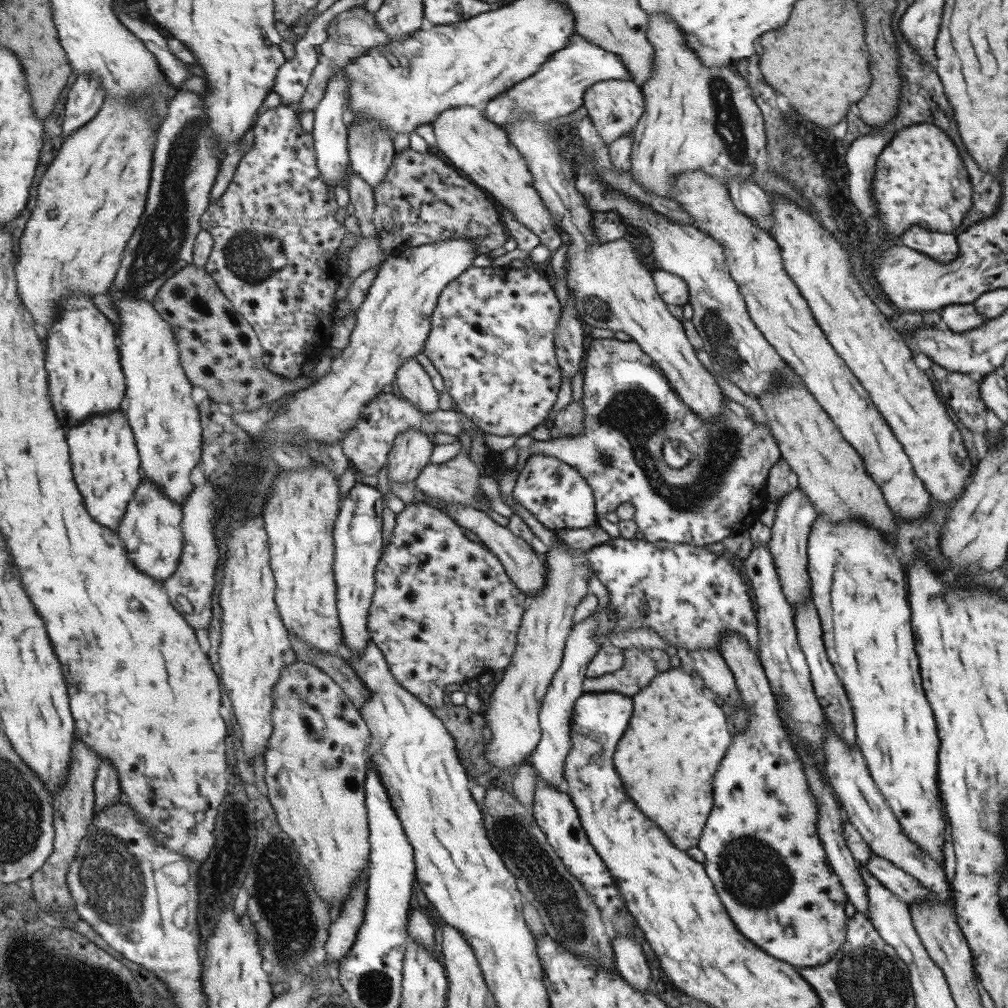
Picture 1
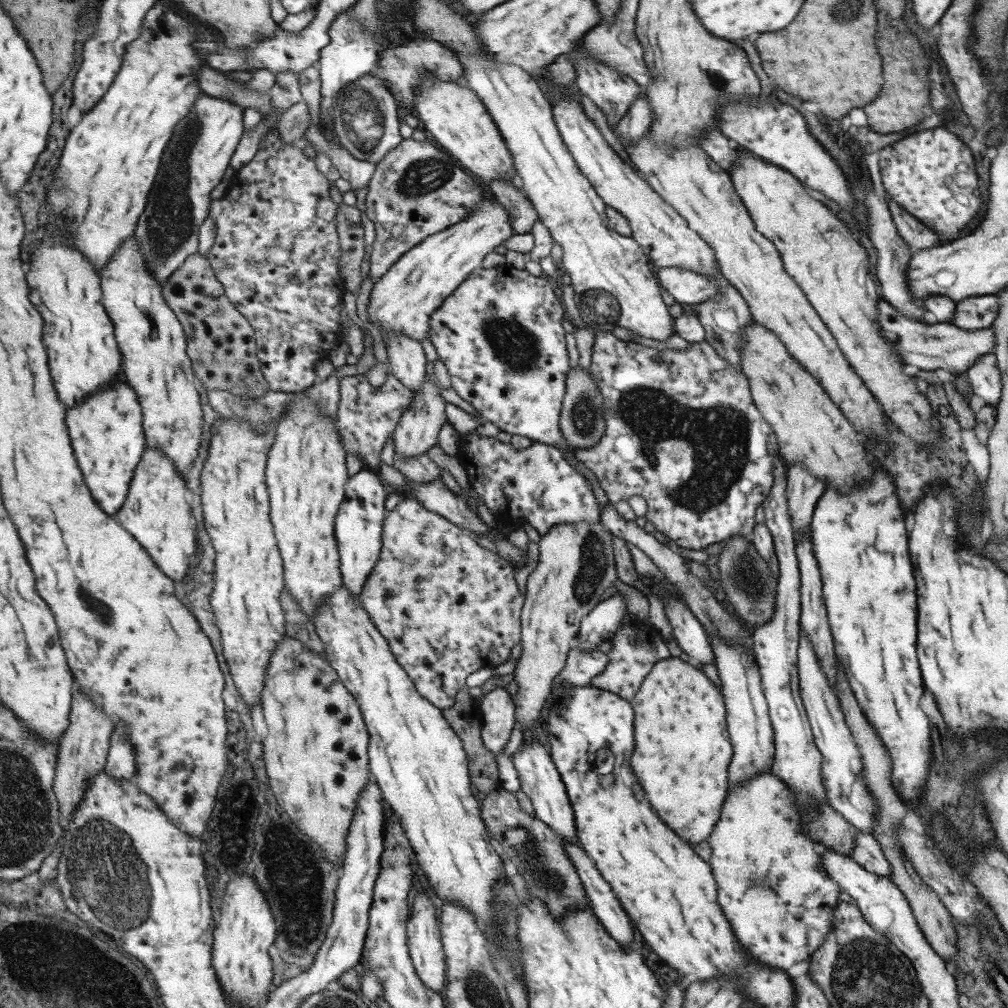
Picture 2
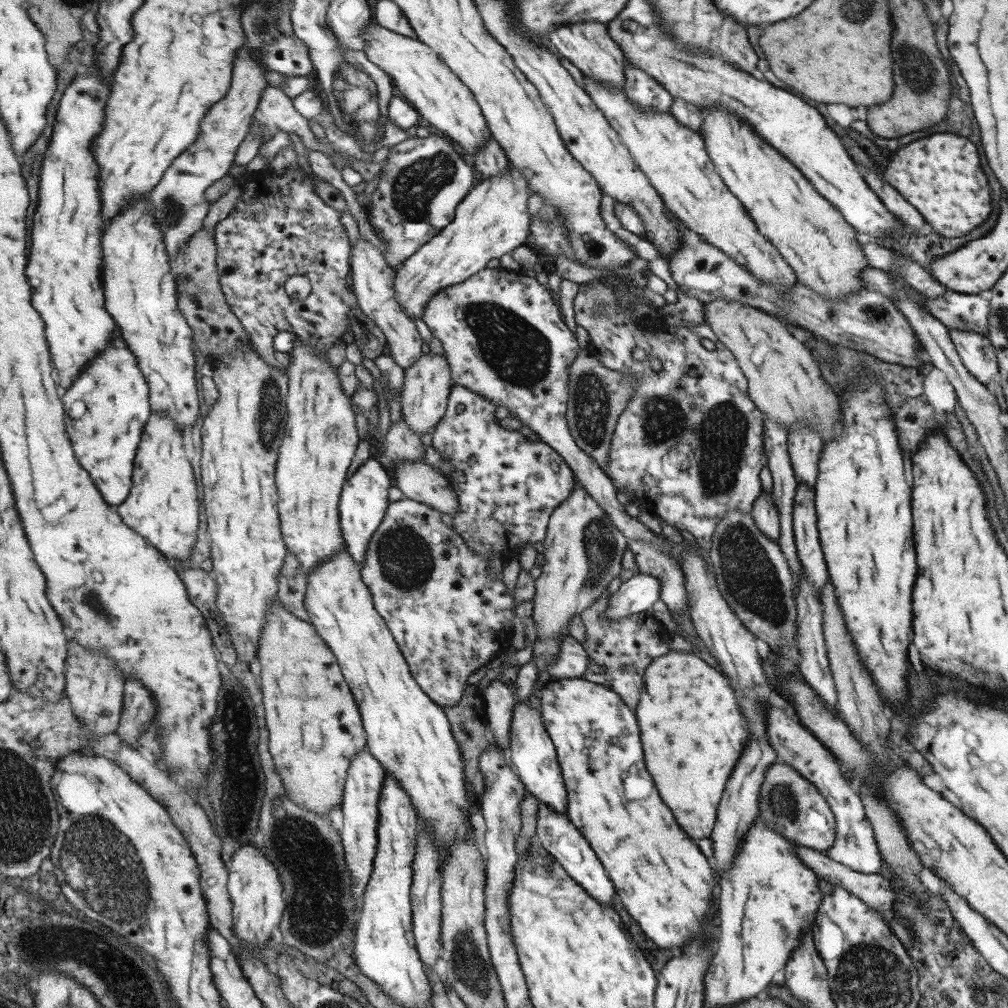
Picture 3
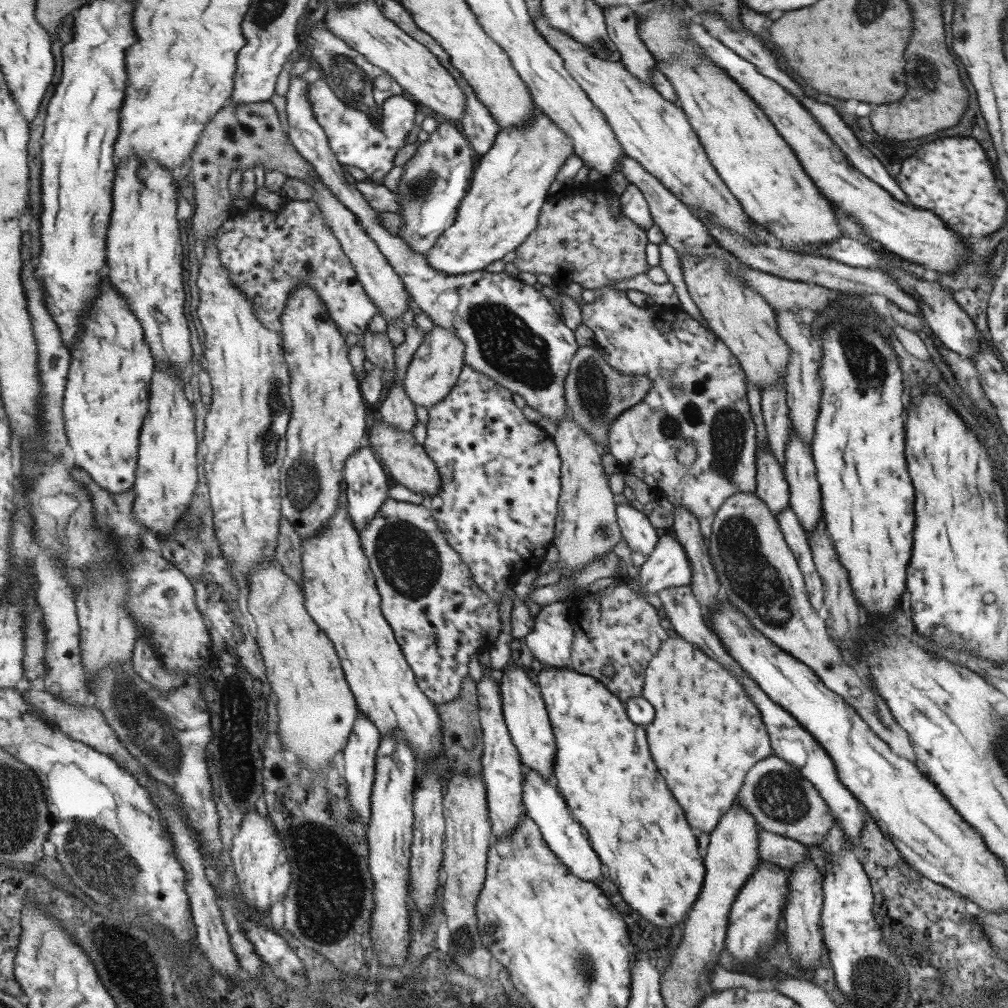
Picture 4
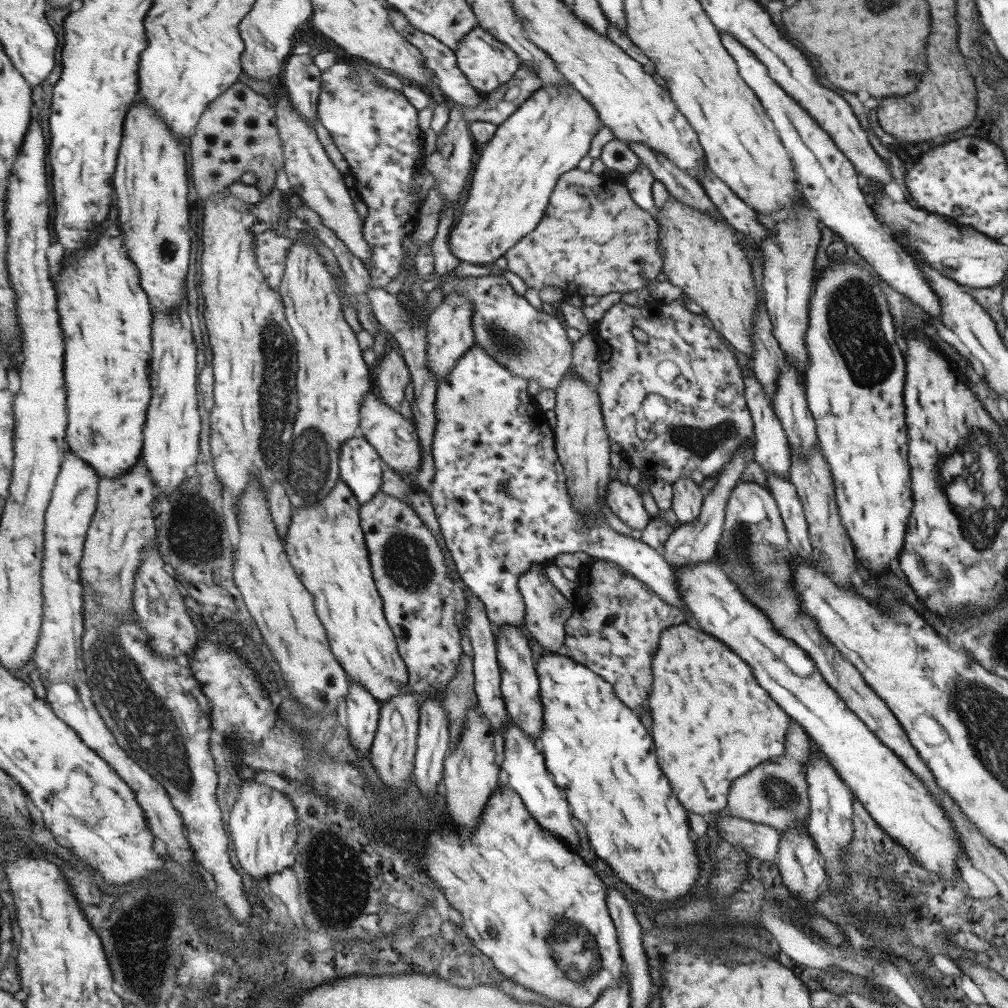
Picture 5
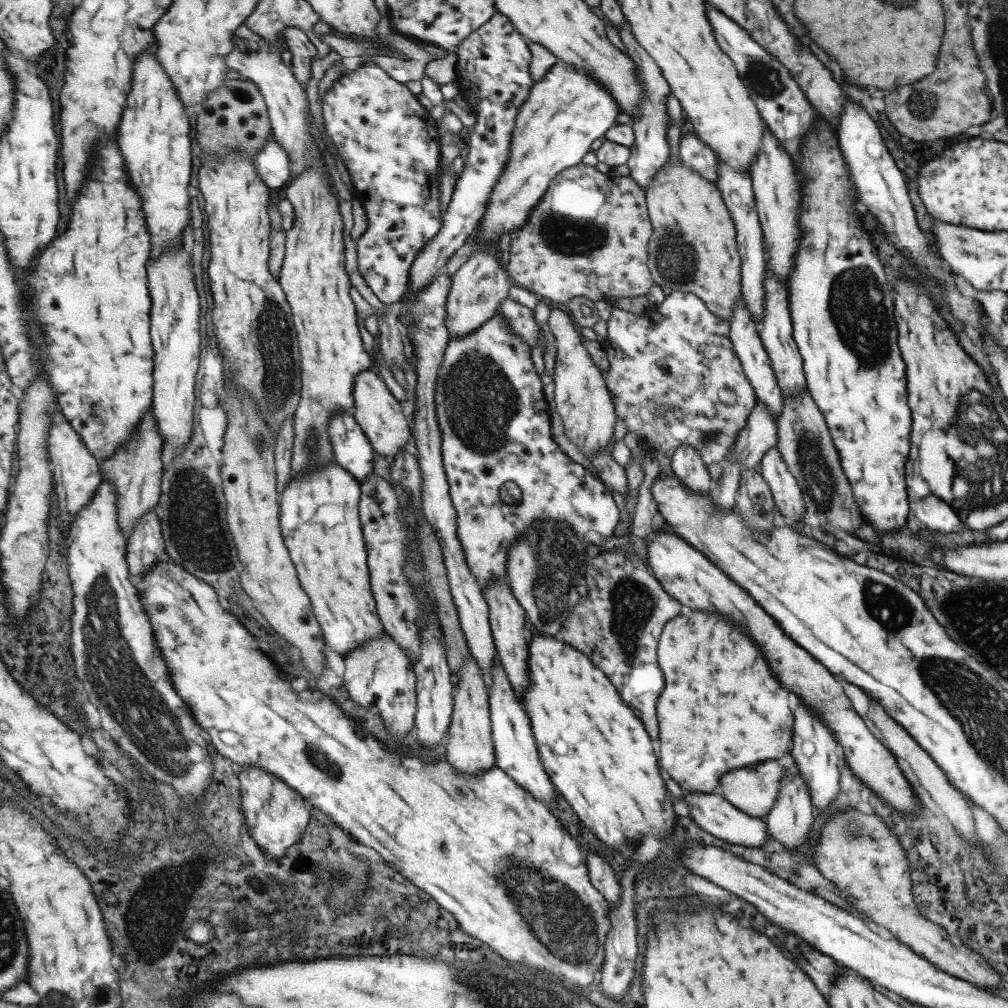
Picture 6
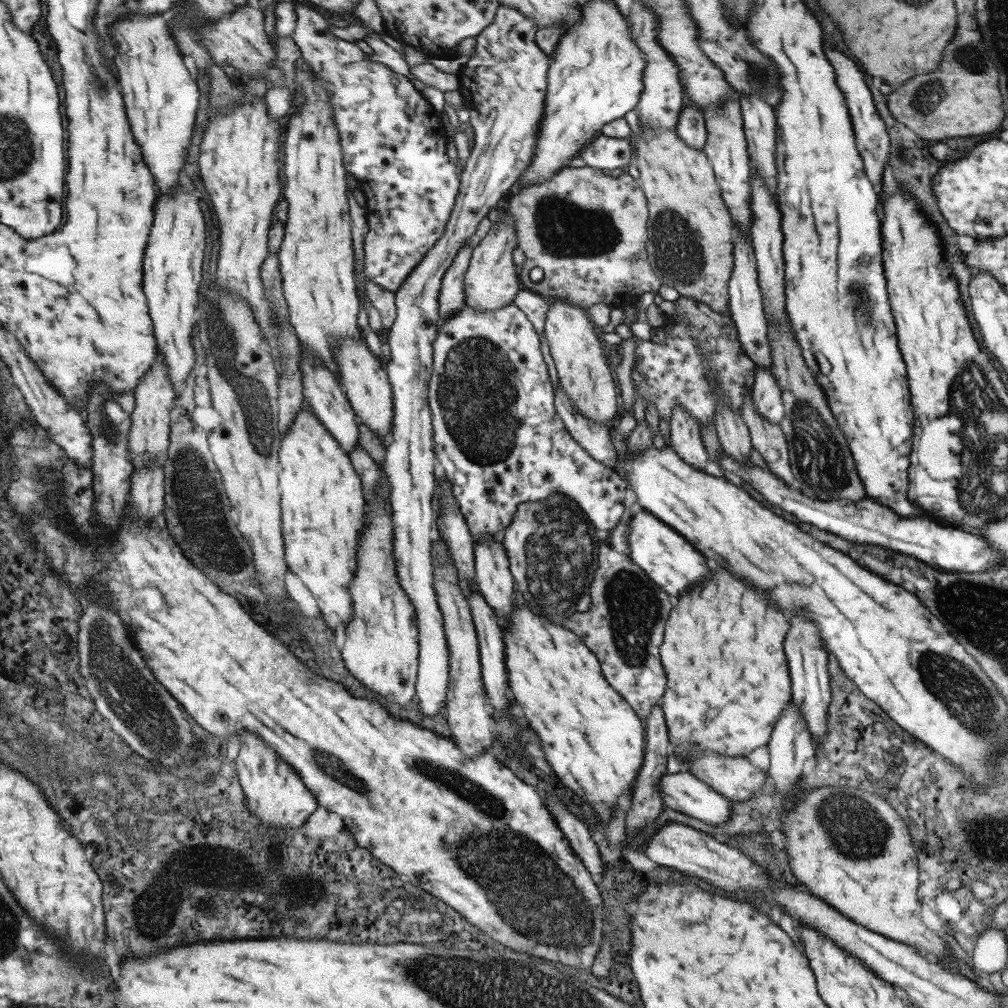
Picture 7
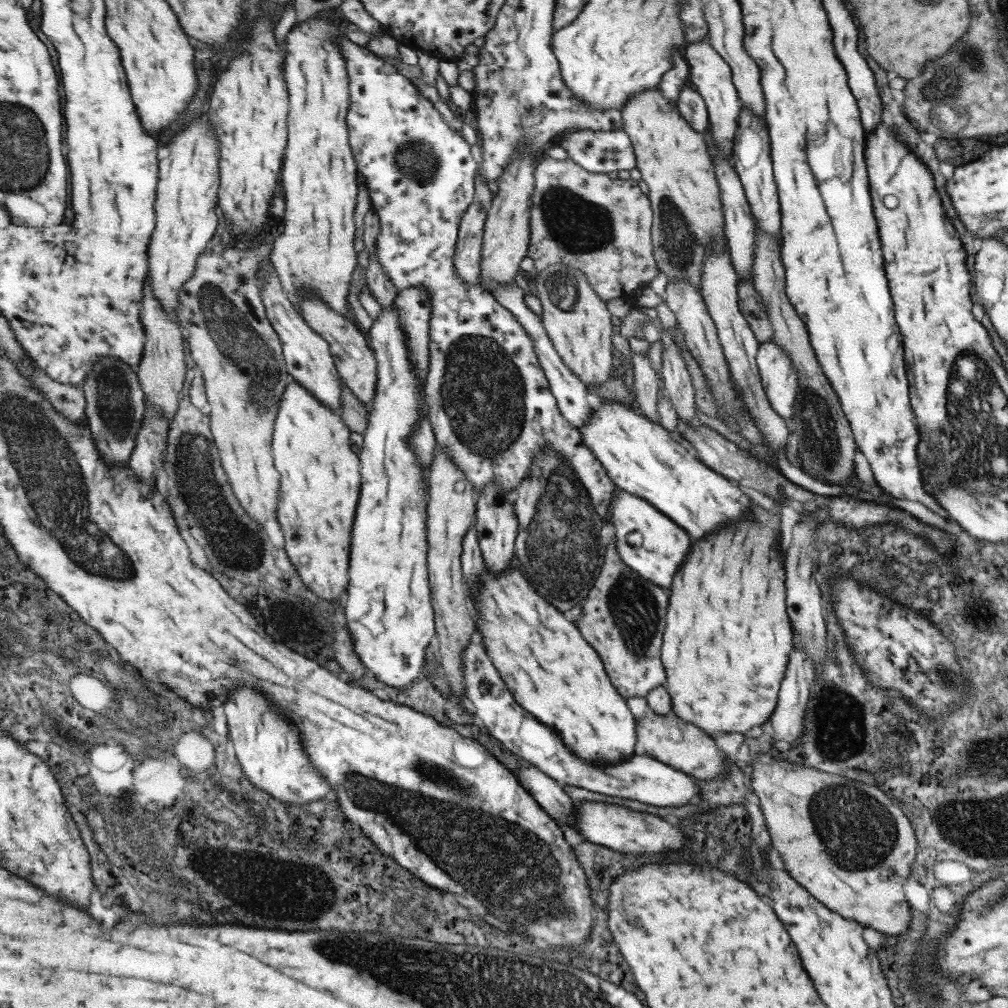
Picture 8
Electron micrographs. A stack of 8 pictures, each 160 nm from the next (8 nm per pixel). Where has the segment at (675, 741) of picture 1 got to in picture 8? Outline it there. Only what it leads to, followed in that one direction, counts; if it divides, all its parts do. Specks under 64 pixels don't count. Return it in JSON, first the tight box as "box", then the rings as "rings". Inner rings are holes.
{"box":[660,501,792,735],"rings":[[[774,501],[771,509],[763,509],[752,502],[748,512],[740,516],[738,520],[721,524],[720,528],[714,530],[708,536],[695,539],[691,542],[689,552],[686,554],[684,564],[680,566],[672,580],[672,586],[667,590],[668,608],[666,623],[663,632],[663,644],[660,646],[660,661],[663,663],[667,680],[663,682],[665,690],[671,699],[673,714],[680,720],[694,724],[699,730],[710,735],[713,732],[739,732],[739,734],[751,734],[757,726],[764,724],[770,718],[770,714],[776,705],[777,690],[779,690],[781,679],[784,677],[788,656],[792,645],[792,625],[785,608],[785,577],[784,566],[781,564],[783,554],[778,554],[779,533],[779,508],[782,504]]]}

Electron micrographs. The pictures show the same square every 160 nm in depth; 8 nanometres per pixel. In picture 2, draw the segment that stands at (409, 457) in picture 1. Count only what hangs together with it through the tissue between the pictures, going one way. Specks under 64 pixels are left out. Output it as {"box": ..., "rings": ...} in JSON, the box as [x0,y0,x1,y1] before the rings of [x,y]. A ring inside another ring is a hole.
{"box":[394,380,447,456],"rings":[[[426,380],[422,390],[415,392],[413,404],[402,414],[394,432],[395,453],[400,456],[421,456],[439,443],[439,432],[447,422],[445,400],[441,397],[441,388],[437,381]]]}

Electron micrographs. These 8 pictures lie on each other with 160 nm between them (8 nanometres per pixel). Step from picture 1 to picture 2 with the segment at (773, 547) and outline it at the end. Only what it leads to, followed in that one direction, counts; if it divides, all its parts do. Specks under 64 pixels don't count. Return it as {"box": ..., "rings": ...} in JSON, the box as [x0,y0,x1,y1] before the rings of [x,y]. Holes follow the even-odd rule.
{"box":[785,462,825,540],"rings":[[[792,462],[786,470],[785,500],[790,516],[792,535],[798,540],[802,534],[810,534],[813,509],[825,489],[824,482]]]}

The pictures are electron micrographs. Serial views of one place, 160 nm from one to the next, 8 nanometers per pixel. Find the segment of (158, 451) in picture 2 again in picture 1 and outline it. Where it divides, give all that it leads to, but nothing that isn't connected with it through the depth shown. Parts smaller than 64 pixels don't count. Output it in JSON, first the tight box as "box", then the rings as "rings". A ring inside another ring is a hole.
{"box":[118,476,184,580],"rings":[[[143,476],[136,496],[130,501],[125,522],[121,521],[118,535],[128,550],[132,563],[147,576],[157,580],[165,580],[176,573],[180,565],[181,555],[184,553],[184,517],[183,503],[174,502],[164,494],[164,490],[157,486],[150,478]]]}

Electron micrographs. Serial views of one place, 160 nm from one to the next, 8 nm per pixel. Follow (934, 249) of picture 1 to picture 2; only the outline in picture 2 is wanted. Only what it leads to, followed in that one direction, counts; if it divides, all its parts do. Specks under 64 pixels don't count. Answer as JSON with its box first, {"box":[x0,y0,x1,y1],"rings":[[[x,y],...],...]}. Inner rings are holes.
{"box":[886,198,938,251],"rings":[[[887,198],[886,203],[896,233],[912,251],[933,248],[938,245],[938,236],[933,231],[930,231],[921,222],[917,222],[913,216],[909,216],[905,210],[897,208],[890,198]]]}

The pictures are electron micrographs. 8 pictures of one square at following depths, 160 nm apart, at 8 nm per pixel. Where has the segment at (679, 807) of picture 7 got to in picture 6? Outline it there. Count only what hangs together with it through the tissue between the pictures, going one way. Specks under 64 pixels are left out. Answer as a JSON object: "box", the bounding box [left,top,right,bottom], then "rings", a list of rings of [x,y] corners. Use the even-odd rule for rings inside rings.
{"box":[678,791,767,847],"rings":[[[718,791],[711,793],[683,792],[683,795],[683,804],[678,803],[681,811],[689,816],[690,819],[693,819],[701,830],[705,830],[711,836],[733,845],[744,847],[761,847],[761,845],[765,844],[765,839],[767,838],[765,833],[766,824],[761,819],[753,818],[737,810],[735,806],[731,806]]]}

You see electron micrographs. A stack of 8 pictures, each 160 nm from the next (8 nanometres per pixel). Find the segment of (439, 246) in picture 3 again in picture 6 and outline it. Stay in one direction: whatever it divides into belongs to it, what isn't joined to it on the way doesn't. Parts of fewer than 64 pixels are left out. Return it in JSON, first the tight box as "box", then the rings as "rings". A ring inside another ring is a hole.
{"box":[474,62,619,248],"rings":[[[558,62],[544,76],[541,82],[535,83],[529,93],[529,100],[520,108],[512,138],[512,148],[502,177],[499,177],[496,188],[490,196],[487,212],[481,221],[479,230],[474,236],[477,248],[496,247],[503,234],[511,234],[522,228],[532,212],[540,204],[556,176],[564,170],[580,165],[583,156],[591,150],[597,138],[605,137],[615,125],[619,113],[617,101],[613,95],[598,81],[588,74],[576,70],[566,62]]]}

